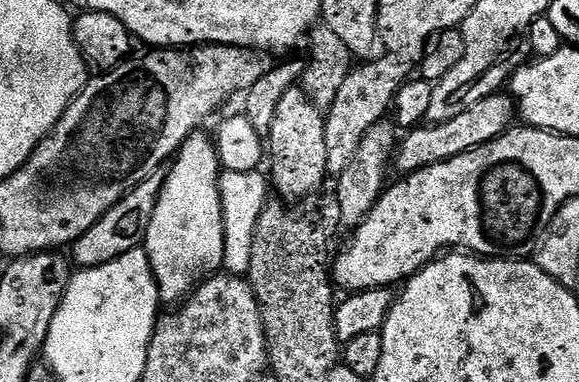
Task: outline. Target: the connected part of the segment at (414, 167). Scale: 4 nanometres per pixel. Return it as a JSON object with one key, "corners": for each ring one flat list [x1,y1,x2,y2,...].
{"corners":[[496,94,489,98,481,98,474,106,469,106,465,114,457,114,457,118,449,118,449,122,427,124,410,129,407,136,398,141,397,151,393,156,394,167,399,167,403,174,420,172,422,168,433,166,437,162,445,162,462,152,473,150,477,146,496,140,516,123,517,105,510,95]]}

